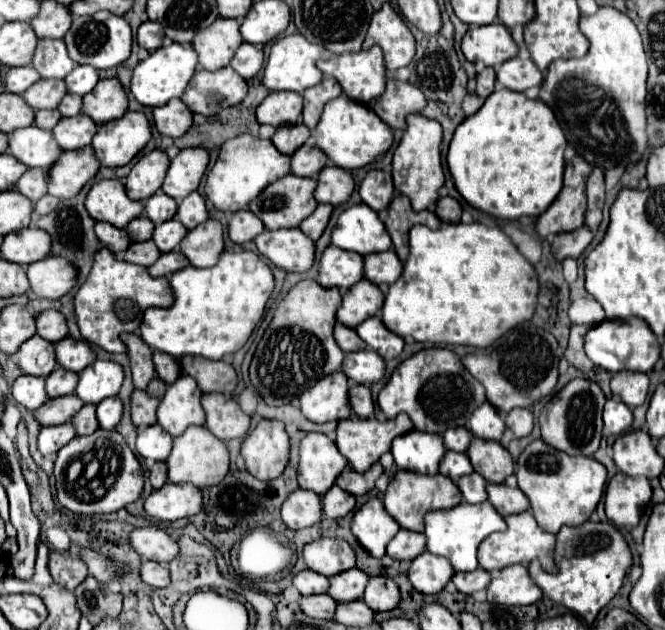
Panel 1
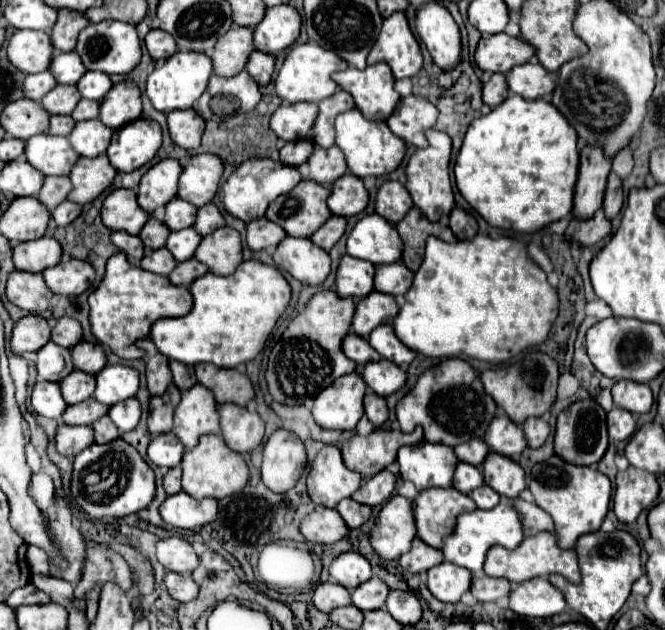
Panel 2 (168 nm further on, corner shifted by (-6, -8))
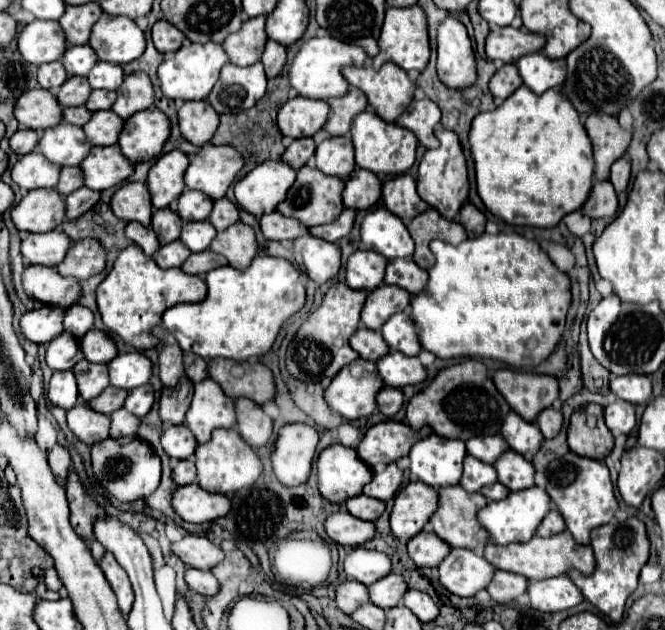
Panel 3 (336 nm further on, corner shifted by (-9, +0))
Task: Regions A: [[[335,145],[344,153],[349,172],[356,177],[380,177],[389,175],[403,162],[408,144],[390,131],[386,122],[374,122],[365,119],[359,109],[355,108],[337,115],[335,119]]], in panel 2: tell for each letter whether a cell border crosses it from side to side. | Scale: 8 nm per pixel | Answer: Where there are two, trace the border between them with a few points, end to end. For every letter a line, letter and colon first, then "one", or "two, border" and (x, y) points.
A: one

